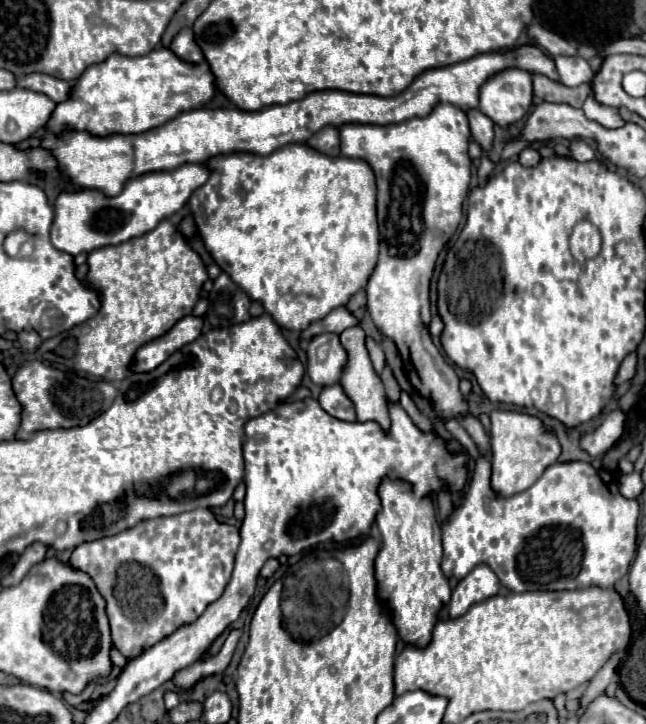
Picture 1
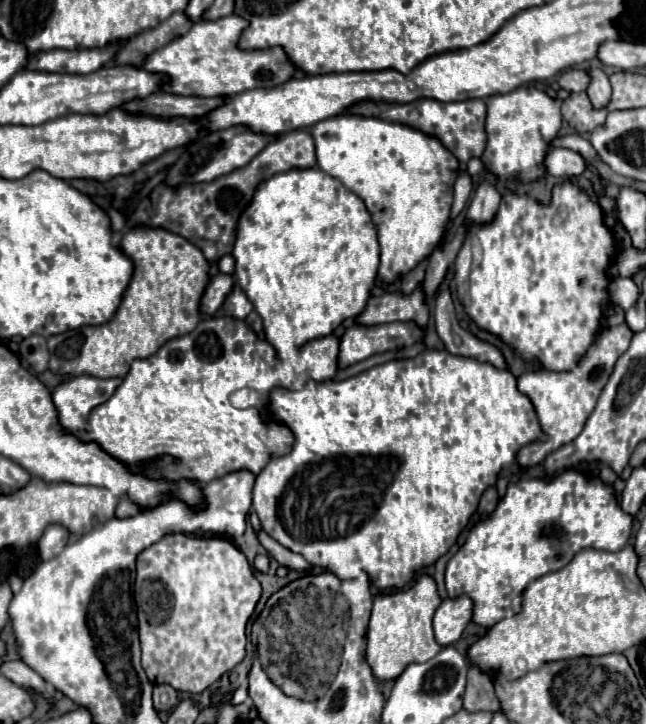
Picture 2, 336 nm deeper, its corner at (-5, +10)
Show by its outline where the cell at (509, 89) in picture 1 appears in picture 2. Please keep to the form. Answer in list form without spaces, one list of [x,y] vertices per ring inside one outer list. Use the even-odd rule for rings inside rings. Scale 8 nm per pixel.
[[[518,87],[504,95],[486,99],[486,135],[488,145],[482,153],[484,169],[496,179],[516,179],[522,183],[538,181],[544,177],[544,157],[550,151],[552,139],[562,127],[560,101],[548,97],[536,87]]]

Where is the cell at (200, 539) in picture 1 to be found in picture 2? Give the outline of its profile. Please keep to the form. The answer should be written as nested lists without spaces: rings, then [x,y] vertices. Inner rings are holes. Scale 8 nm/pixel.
[[[166,535],[138,555],[134,599],[138,607],[138,631],[142,643],[142,667],[154,685],[170,685],[176,691],[202,693],[246,655],[246,623],[260,599],[260,583],[252,575],[244,553],[228,539],[202,539],[192,535]]]

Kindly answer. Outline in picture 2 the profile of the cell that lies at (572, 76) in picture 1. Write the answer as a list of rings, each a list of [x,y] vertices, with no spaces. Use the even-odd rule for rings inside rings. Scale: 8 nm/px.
[[[590,69],[588,73],[592,77],[590,87],[586,91],[588,97],[590,97],[590,103],[594,105],[594,109],[604,109],[610,103],[610,97],[612,97],[610,81],[608,81],[606,73],[600,71],[600,69]]]

